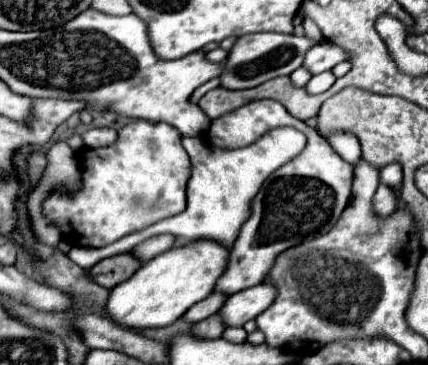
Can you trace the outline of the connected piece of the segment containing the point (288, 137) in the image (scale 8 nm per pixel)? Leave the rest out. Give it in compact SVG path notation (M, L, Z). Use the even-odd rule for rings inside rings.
M292 127L272 129L264 137L260 137L256 143L242 147L242 149L234 149L234 151L222 151L218 147L212 147L202 137L184 137L182 145L192 161L192 177L188 181L188 207L180 215L158 221L138 233L130 233L112 245L106 245L100 249L74 245L68 257L82 269L90 269L98 261L120 255L120 253L128 253L134 245L142 243L148 237L160 235L160 233L170 233L182 241L208 239L208 241L216 241L224 245L226 249L232 249L238 239L240 227L246 223L250 215L250 201L254 199L254 195L258 193L266 177L272 171L276 171L282 163L298 155L304 143L306 143L306 137Z

